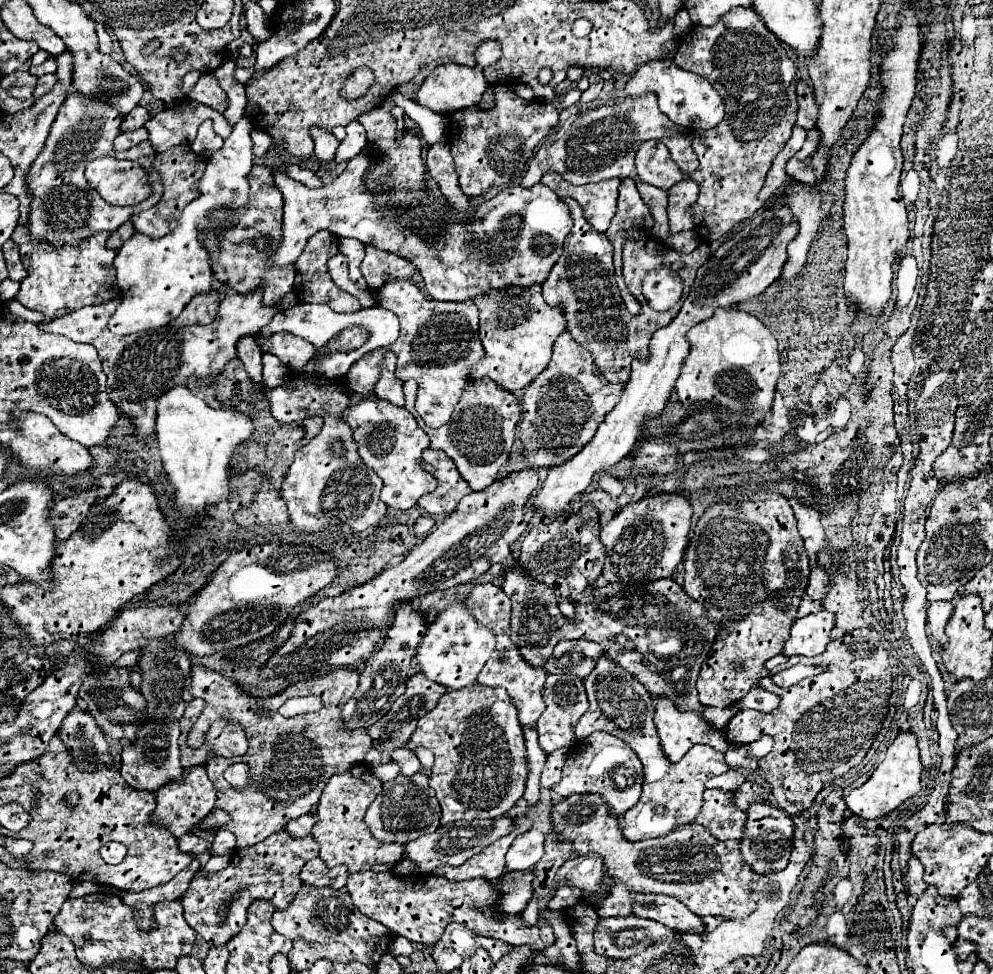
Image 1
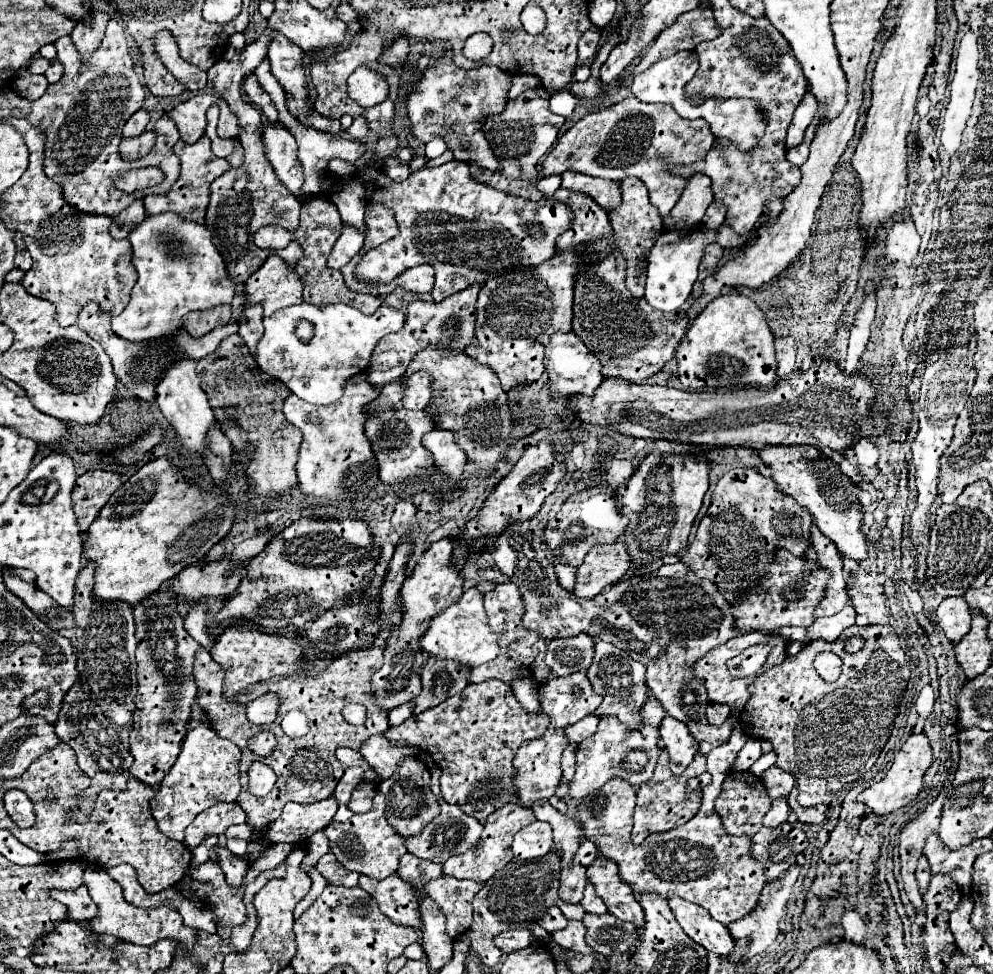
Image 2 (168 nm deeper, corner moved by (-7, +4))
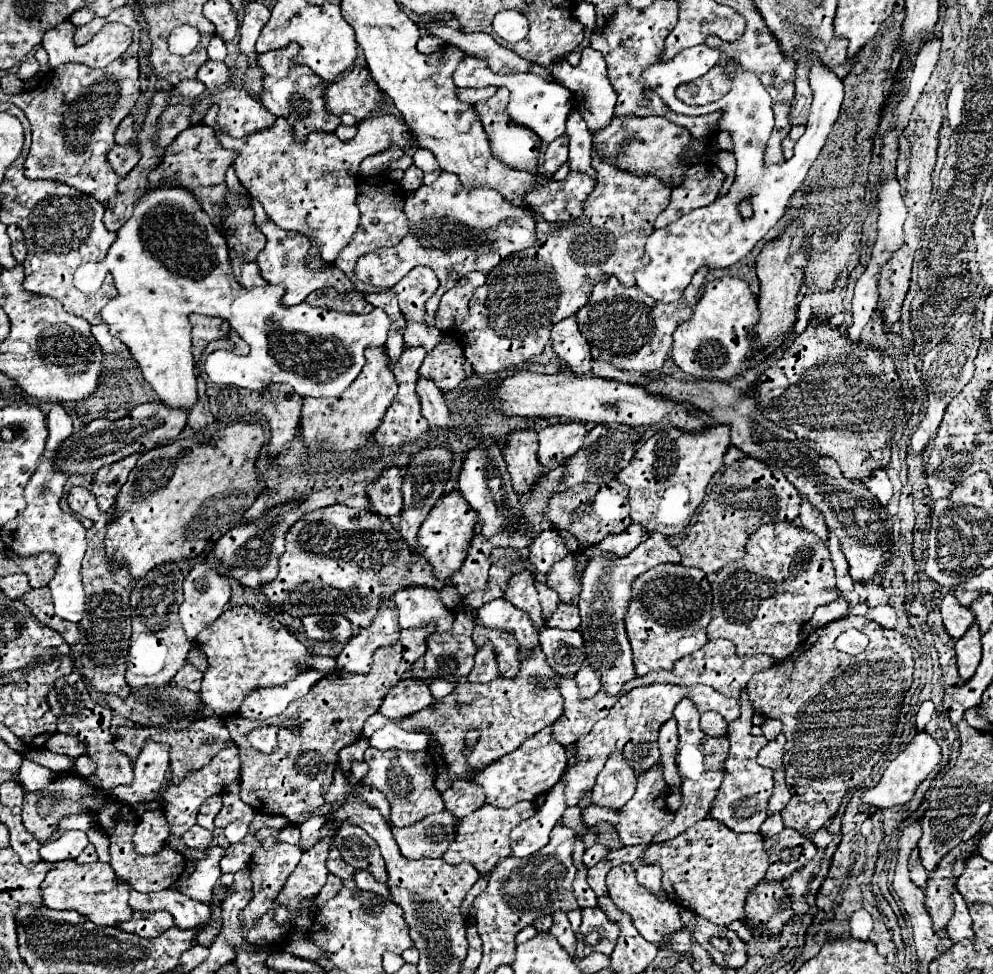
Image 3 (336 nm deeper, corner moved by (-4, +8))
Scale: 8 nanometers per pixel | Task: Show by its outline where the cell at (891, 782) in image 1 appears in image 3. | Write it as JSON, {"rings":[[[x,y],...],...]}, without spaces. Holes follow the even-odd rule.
{"rings":[[[920,731],[920,733],[914,735],[914,739],[908,743],[908,747],[896,759],[890,761],[890,765],[882,773],[880,781],[872,789],[864,791],[860,795],[860,799],[864,803],[868,803],[868,805],[878,807],[878,809],[888,809],[888,807],[894,807],[894,805],[904,805],[904,803],[908,803],[914,797],[914,791],[918,789],[918,785],[938,765],[938,761],[940,761],[940,747],[938,747],[938,743],[928,733]]]}

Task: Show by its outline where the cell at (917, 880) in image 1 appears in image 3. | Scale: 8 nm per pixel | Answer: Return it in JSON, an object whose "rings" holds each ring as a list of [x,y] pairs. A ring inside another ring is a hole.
{"rings":[[[916,847],[912,849],[912,855],[908,859],[908,869],[910,869],[910,879],[918,885],[918,887],[924,887],[926,881],[928,881],[928,871],[924,871],[924,865],[920,863],[920,855],[916,851]]]}

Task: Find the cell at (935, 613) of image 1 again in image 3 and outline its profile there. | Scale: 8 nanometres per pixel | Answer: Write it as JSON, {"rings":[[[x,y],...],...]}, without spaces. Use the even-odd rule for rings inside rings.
{"rings":[[[948,593],[942,599],[940,613],[942,613],[944,627],[946,627],[948,635],[954,639],[960,639],[968,631],[968,627],[974,623],[974,613],[968,607],[960,605],[952,593]]]}

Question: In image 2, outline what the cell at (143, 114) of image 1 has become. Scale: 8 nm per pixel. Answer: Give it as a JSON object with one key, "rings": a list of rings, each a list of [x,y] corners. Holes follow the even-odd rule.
{"rings":[[[139,109],[123,127],[123,137],[137,137],[147,129],[149,123],[149,113],[145,109]]]}

